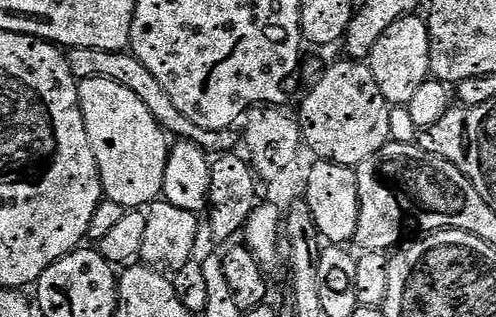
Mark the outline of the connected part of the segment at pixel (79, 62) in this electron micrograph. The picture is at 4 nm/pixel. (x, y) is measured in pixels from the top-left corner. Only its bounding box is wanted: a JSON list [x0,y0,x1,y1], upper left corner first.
[67,48,238,152]

